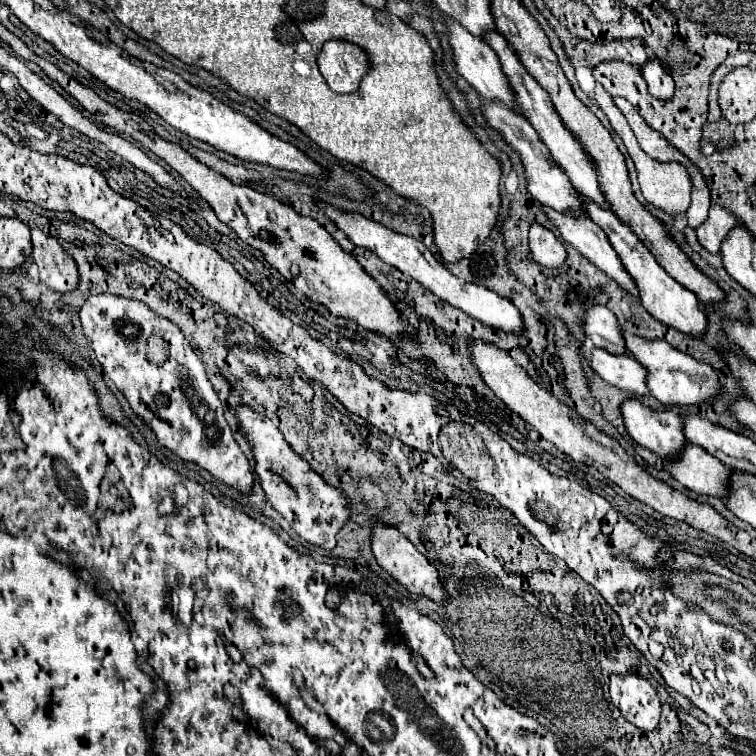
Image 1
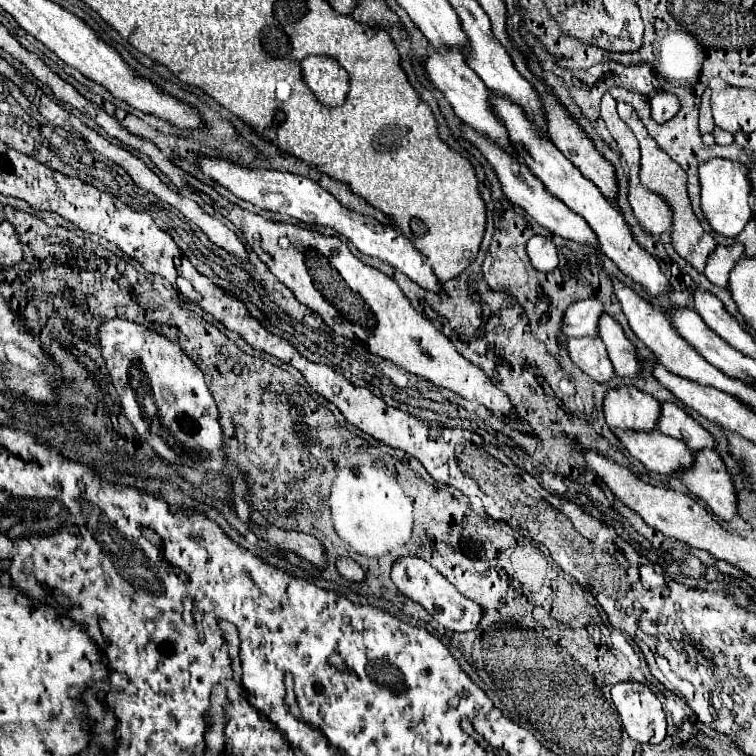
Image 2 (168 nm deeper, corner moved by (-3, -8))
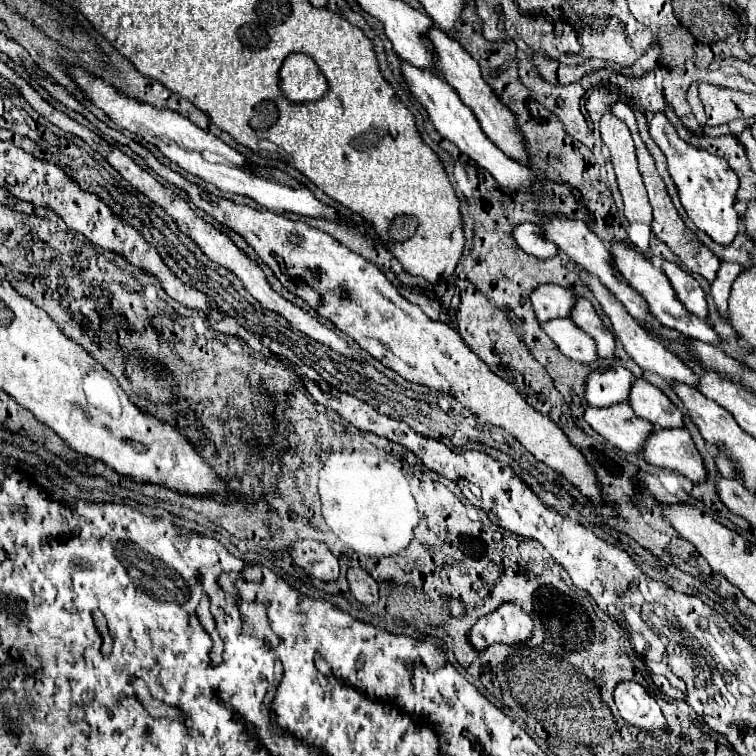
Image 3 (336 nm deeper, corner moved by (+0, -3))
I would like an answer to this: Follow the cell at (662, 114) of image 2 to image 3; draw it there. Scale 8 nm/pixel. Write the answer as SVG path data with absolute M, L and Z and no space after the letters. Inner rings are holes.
M652 113L648 125L652 139L668 157L668 171L678 187L678 195L688 217L694 221L694 225L700 231L708 233L716 243L720 245L732 243L738 233L738 219L740 219L734 209L736 191L740 185L736 173L732 173L730 165L724 163L722 157L716 157L706 149L696 149L694 145L680 139L674 123L664 113Z

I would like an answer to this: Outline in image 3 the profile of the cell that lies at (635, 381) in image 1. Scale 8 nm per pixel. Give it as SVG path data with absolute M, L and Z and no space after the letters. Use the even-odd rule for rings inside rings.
M572 319L548 321L542 325L542 329L550 335L550 339L566 357L584 365L592 365L594 361L598 361L596 341L592 341L588 333L580 333L580 329L572 325Z

